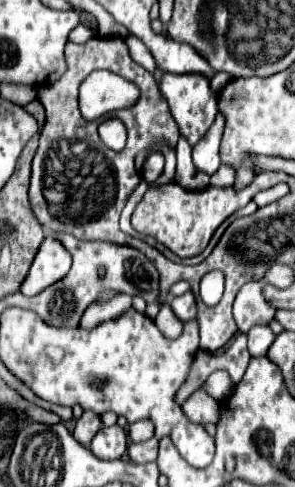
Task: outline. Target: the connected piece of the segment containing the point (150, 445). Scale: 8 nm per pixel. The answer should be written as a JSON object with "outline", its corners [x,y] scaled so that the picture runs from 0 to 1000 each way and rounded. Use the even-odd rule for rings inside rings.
{"outline":[[[515,897],[515,901],[481,906],[481,910],[441,910],[427,930],[454,951],[529,947],[529,938],[536,938],[536,901]]]}

